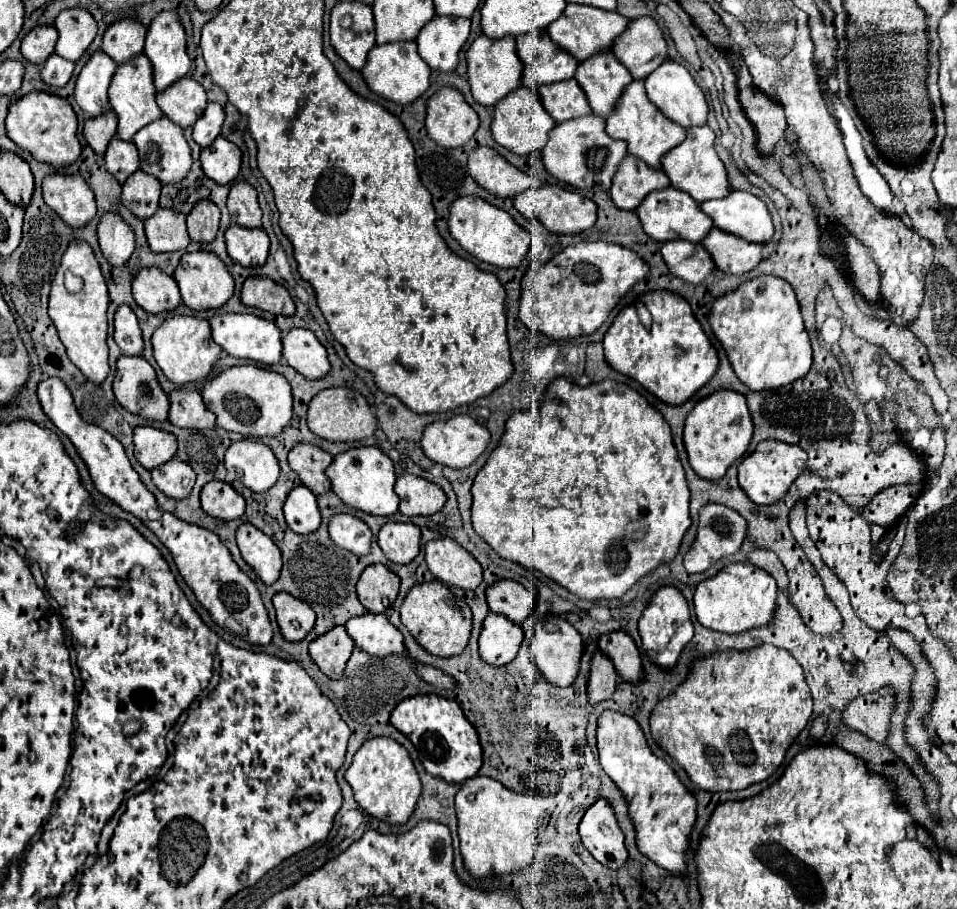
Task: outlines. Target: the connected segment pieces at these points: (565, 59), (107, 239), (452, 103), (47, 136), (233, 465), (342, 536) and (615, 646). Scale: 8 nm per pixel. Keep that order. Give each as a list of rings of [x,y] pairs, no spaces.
[[[537,31],[537,33],[525,33],[525,37],[517,37],[517,53],[523,61],[523,77],[525,81],[533,81],[537,85],[545,85],[545,83],[555,83],[555,81],[567,81],[573,79],[579,63],[571,53],[565,53],[565,49],[561,49],[557,43],[551,41],[551,37],[547,35],[547,31]]]
[[[105,213],[97,225],[97,235],[103,257],[111,265],[123,267],[135,251],[135,237],[129,225],[125,225],[115,213]]]
[[[443,87],[427,101],[425,125],[437,145],[453,149],[463,147],[475,135],[479,117],[457,89]]]
[[[29,93],[15,101],[7,113],[7,135],[21,149],[29,151],[31,157],[39,163],[51,167],[67,167],[75,163],[81,155],[81,143],[77,139],[77,117],[71,105],[49,93]]]
[[[243,439],[233,443],[225,453],[225,467],[255,493],[269,491],[279,479],[279,461],[261,441]]]
[[[335,515],[329,523],[329,535],[339,547],[351,551],[353,555],[361,557],[371,551],[371,529],[353,515]]]
[[[607,633],[601,637],[601,653],[611,659],[617,673],[621,675],[623,683],[639,685],[643,681],[643,669],[641,669],[641,657],[633,643],[633,639],[623,633]]]

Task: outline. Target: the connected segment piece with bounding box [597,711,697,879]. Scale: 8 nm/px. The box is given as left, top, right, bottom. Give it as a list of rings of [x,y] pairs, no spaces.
[[[605,711],[599,717],[597,747],[603,771],[615,781],[629,805],[629,817],[637,831],[637,849],[649,861],[665,869],[667,873],[685,879],[687,863],[685,851],[689,849],[689,837],[697,821],[697,801],[677,779],[673,769],[647,747],[645,735],[637,721],[617,711]]]

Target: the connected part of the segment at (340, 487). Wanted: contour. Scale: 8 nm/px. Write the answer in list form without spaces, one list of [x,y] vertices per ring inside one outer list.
[[[353,447],[333,459],[333,465],[327,469],[327,477],[331,481],[333,493],[339,495],[339,499],[363,513],[377,515],[377,517],[389,517],[399,513],[399,497],[395,493],[395,467],[393,461],[377,447]]]

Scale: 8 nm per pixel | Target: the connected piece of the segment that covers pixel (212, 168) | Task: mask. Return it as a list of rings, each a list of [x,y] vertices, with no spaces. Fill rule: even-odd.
[[[217,137],[209,149],[201,151],[201,165],[211,181],[217,185],[227,185],[239,175],[241,149],[235,143]]]

